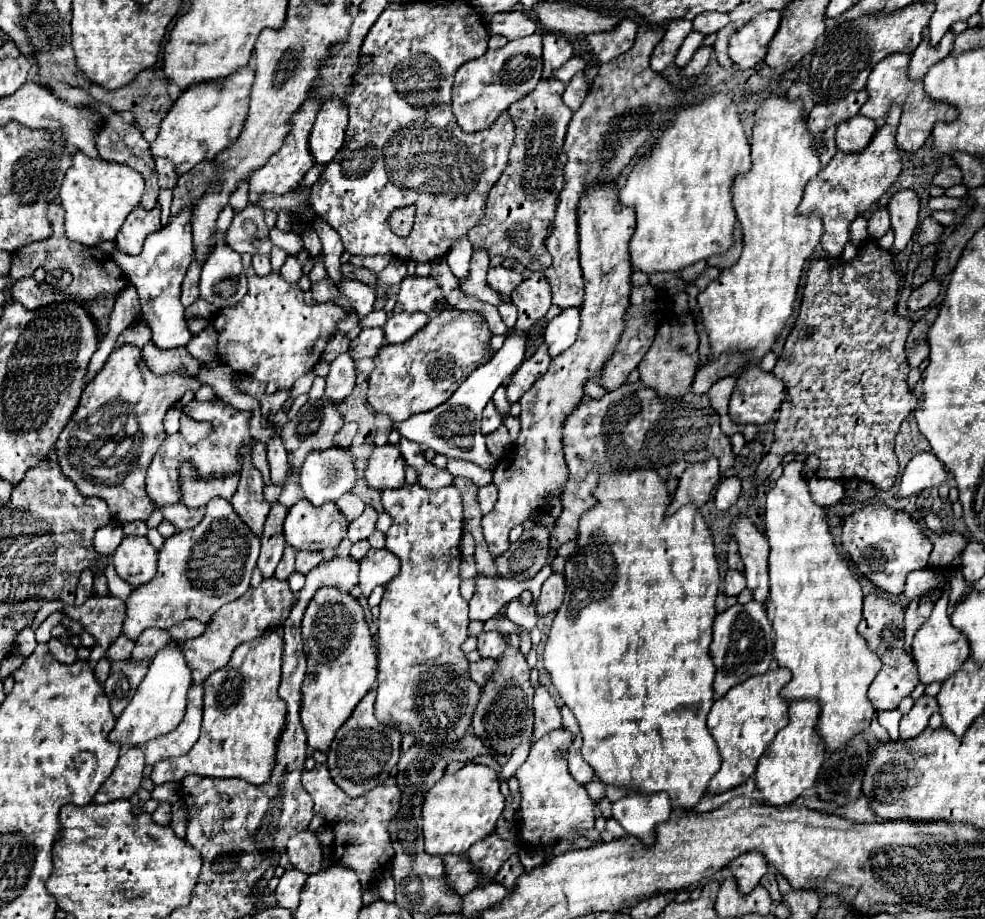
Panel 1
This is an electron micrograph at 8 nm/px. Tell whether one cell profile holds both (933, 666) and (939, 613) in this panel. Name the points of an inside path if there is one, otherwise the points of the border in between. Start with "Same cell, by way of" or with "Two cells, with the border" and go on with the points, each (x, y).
Same cell, by way of (937, 640)

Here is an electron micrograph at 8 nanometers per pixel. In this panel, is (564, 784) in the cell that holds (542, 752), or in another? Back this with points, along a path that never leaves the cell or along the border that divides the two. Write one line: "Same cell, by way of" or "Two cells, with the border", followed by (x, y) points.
Same cell, by way of (543, 773)

